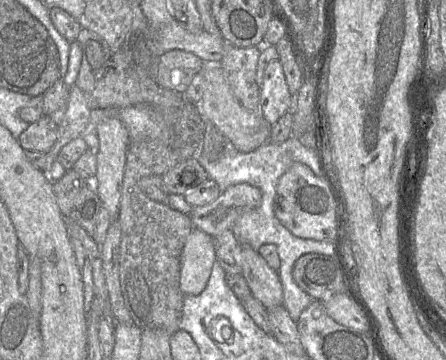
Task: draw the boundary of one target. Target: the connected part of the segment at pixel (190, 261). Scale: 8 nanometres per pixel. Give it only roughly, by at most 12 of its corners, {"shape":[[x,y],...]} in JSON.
{"shape":[[193,228],[180,289],[200,294],[216,261],[214,238]]}

